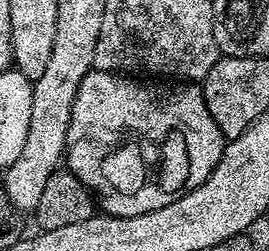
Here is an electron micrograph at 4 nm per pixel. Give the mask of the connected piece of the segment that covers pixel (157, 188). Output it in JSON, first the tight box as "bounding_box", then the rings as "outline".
{"bounding_box":[65,70,227,218],"outline":[[[92,70],[81,82],[81,86],[77,92],[77,98],[73,104],[73,115],[70,116],[69,122],[67,153],[65,155],[67,168],[95,195],[100,211],[113,215],[116,218],[144,215],[145,212],[156,211],[159,208],[165,207],[167,204],[171,204],[173,200],[186,193],[187,189],[199,186],[209,177],[213,168],[219,162],[227,143],[226,138],[223,137],[223,133],[217,127],[216,121],[213,120],[213,116],[210,115],[208,105],[205,104],[203,91],[198,85],[183,82],[151,84],[139,80],[141,79],[121,75],[114,71]]]}

